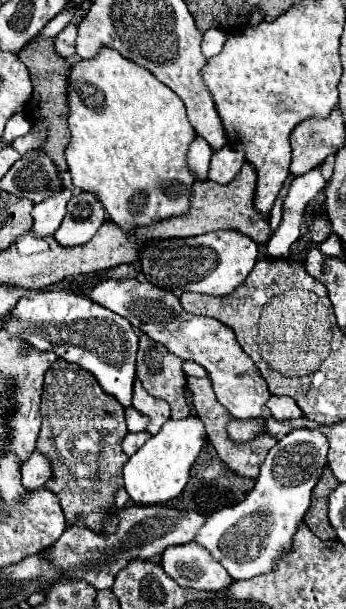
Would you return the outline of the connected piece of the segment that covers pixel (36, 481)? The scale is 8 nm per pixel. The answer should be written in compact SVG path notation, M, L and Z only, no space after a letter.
M35 450L35 452L29 456L29 460L23 464L21 472L23 472L23 486L25 486L27 490L41 488L41 486L51 478L51 474L53 474L49 460L47 460L41 452L37 452L37 450Z

